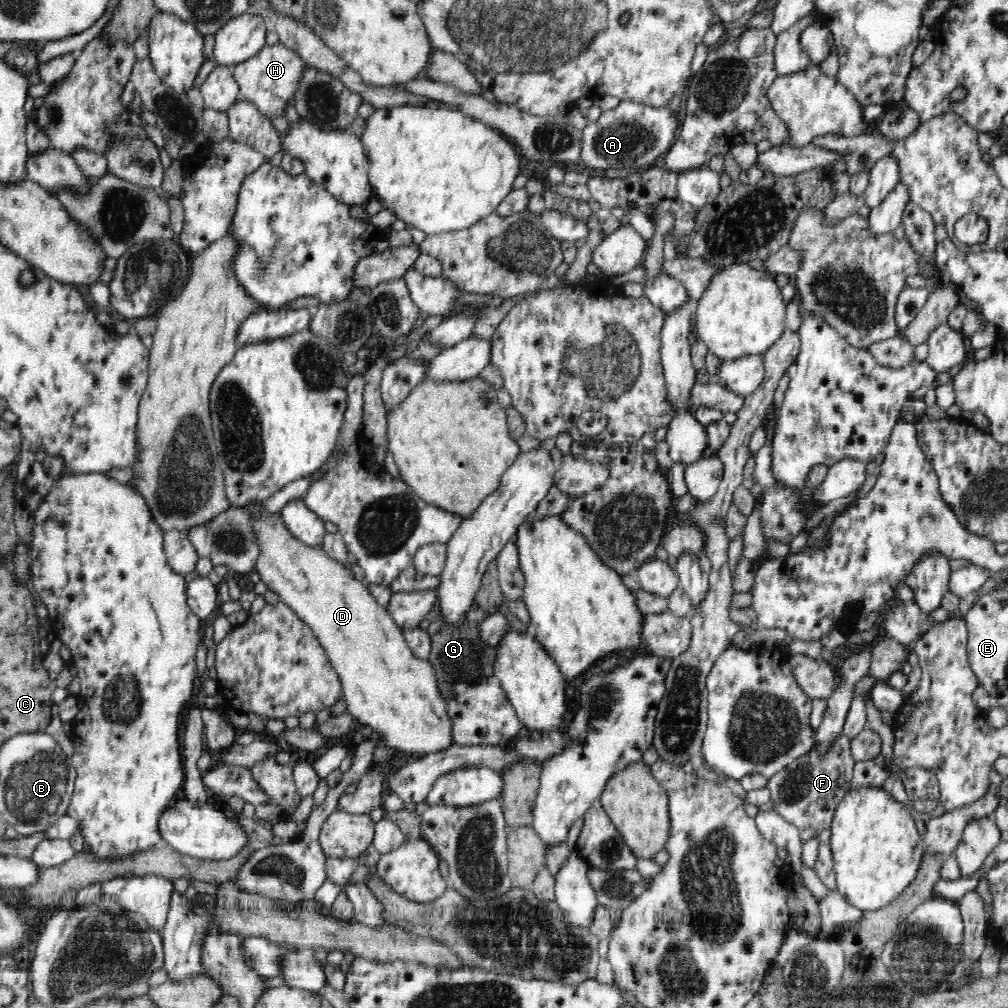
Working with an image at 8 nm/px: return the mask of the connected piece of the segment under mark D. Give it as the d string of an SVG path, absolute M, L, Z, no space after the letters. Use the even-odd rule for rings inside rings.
M248 501L240 505L240 509L246 509L250 515L248 523L260 551L252 570L258 573L267 590L278 594L282 603L291 607L315 634L341 679L347 711L356 719L356 724L370 726L381 734L385 745L415 759L448 749L453 744L451 718L447 715L447 699L439 691L435 668L428 660L414 657L401 628L387 609L378 604L366 584L355 579L350 568L334 560L323 548L313 548L298 541L286 528L281 513L267 512L263 502Z

